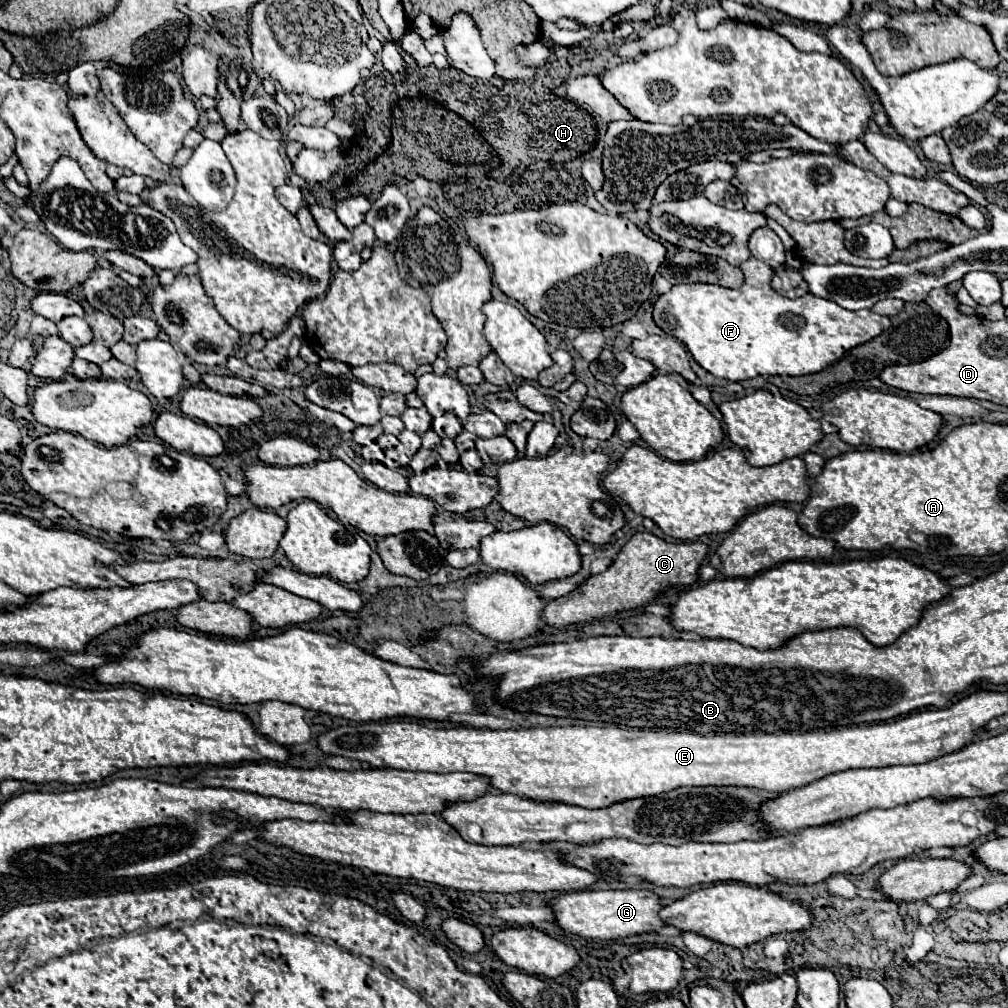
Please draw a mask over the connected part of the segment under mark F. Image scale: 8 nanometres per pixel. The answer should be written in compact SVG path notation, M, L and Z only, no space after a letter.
M748 259L740 265L744 271L744 285L738 289L726 289L720 285L674 285L668 293L660 295L654 303L654 321L664 331L680 339L698 365L702 365L706 371L710 371L714 377L730 379L730 381L744 381L752 379L756 375L768 377L768 375L808 375L818 373L832 361L840 359L848 349L866 343L880 333L884 333L890 327L890 319L884 315L878 315L874 311L862 309L862 311L848 311L836 305L834 301L816 297L812 293L788 299L782 297L772 289L772 277L774 269L758 259Z

